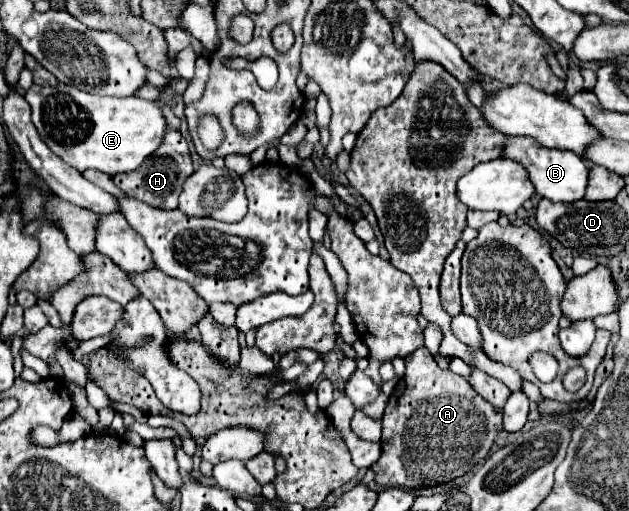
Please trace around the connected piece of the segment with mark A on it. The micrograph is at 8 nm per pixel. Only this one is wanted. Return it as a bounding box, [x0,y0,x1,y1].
[372,348,502,488]

